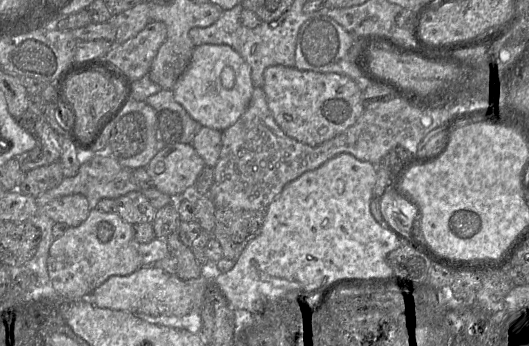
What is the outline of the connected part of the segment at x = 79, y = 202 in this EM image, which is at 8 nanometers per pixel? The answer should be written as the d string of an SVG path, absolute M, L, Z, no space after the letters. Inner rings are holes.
M81 194L62 196L39 209L55 223L75 227L84 222L90 212L88 200Z

